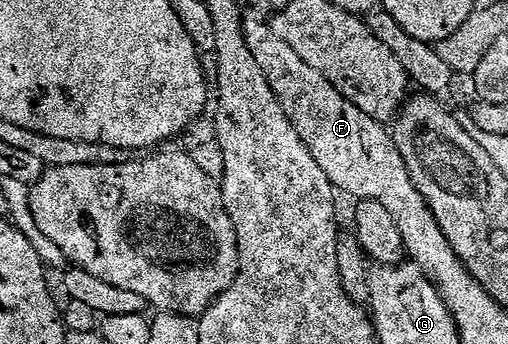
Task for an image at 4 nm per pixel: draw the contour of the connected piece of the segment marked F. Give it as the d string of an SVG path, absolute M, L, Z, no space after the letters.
M245 19L244 37L250 54L254 54L258 66L266 74L286 118L290 118L294 130L298 130L302 142L310 154L314 154L314 162L322 166L328 181L332 185L344 185L357 201L373 200L386 206L404 239L403 251L409 252L415 263L436 264L432 256L440 252L440 256L444 256L444 264L448 264L448 268L456 268L460 259L448 256L452 248L450 242L446 242L446 234L442 234L428 203L413 186L406 162L402 162L402 154L398 154L389 129L338 94L336 87L322 78L314 66L306 66L306 62L302 62L302 58L298 58L286 42L282 42L282 38L274 35L267 23Z

